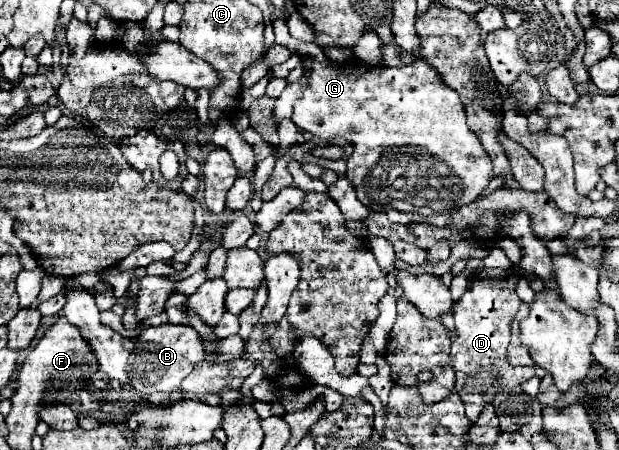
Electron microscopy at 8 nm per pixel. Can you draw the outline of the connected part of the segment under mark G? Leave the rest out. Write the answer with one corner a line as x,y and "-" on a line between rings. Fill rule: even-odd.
415,60
411,66
323,66
313,62
313,72
303,96
293,106
291,120
303,130
317,138
345,138
353,146
351,158
347,158
347,178
353,184
357,198
373,212
385,210
391,222
411,224
429,222
443,226
451,212
459,210
463,204
471,204
491,182
491,160
483,150
477,134
467,126
465,110
459,94
443,84
437,72
423,60
-
431,158
441,162
439,172
431,170
-
399,192
407,192
407,198
421,198
425,206
437,200
445,202
445,210
433,210
431,216
421,216
419,212
399,212
393,208
395,200
401,200

